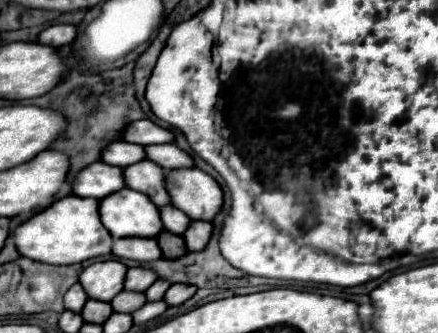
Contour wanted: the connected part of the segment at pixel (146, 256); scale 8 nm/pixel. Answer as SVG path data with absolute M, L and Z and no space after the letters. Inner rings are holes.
M147 237L115 239L111 253L121 257L121 259L133 259L133 261L139 261L139 263L155 261L155 259L161 257L161 249L159 249L157 241L147 239Z

